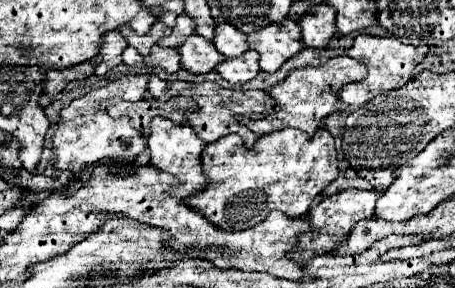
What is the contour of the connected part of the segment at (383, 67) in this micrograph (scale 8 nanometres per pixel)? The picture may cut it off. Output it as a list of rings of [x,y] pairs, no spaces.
[[[357,35],[353,47],[345,49],[345,55],[359,59],[367,65],[367,77],[363,81],[357,83],[347,83],[343,85],[343,89],[339,89],[339,101],[351,105],[351,107],[359,107],[365,105],[367,101],[371,101],[373,97],[377,97],[383,91],[389,89],[399,89],[403,87],[409,79],[413,79],[413,69],[417,63],[423,61],[423,57],[427,55],[427,45],[405,45],[395,37],[373,37],[373,35]]]

